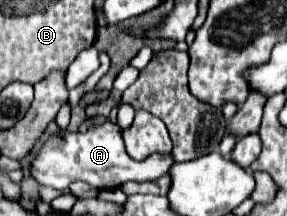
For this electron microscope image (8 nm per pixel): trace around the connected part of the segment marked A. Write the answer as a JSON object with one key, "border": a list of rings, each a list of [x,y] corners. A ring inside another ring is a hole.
{"border":[[[103,121],[101,125],[91,125],[85,133],[57,131],[57,135],[49,137],[31,161],[31,177],[41,185],[49,185],[59,191],[67,189],[75,181],[83,181],[95,189],[117,189],[127,181],[151,181],[167,175],[171,165],[171,155],[151,155],[145,161],[133,161],[125,151],[121,127],[111,121]]]}

